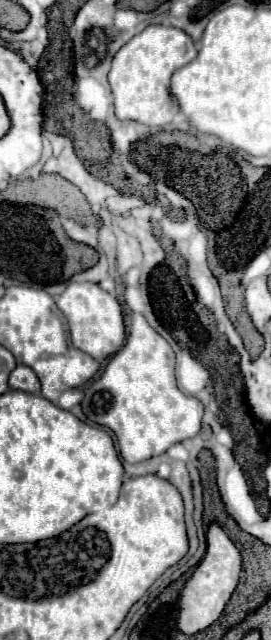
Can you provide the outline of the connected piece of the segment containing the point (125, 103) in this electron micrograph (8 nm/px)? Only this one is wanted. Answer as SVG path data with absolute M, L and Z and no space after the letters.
M148 25L142 33L132 37L112 61L108 81L114 93L116 117L132 119L152 127L164 127L172 123L178 113L178 101L170 91L170 77L176 69L188 65L198 55L194 39L178 29L166 25Z

